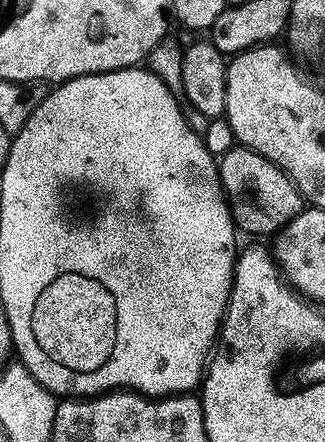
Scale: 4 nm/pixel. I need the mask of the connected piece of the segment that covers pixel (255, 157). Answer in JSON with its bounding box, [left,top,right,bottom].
[219,147,303,237]

